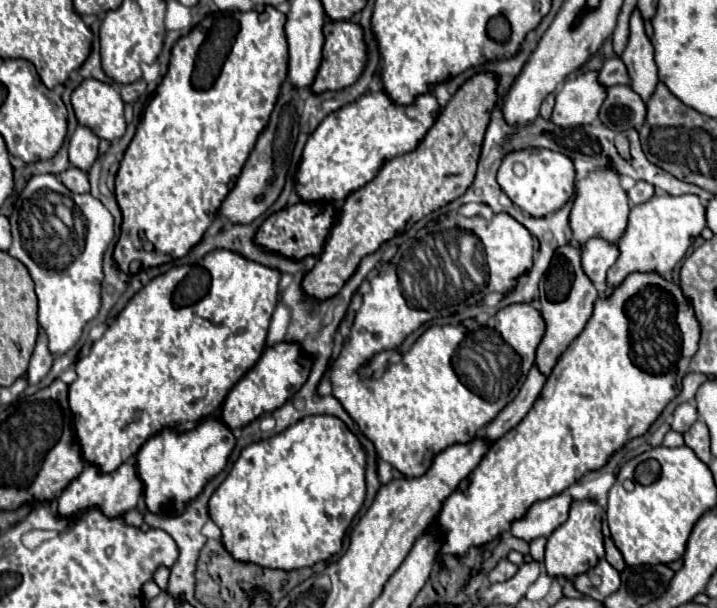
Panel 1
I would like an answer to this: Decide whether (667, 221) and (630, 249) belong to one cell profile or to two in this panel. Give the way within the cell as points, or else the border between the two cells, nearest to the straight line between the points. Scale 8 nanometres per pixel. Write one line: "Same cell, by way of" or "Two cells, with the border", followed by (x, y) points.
Same cell, by way of (654, 243)

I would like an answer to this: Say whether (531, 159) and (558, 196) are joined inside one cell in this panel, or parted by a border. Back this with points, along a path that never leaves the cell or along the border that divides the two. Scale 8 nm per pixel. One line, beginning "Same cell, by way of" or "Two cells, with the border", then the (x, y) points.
Same cell, by way of (544, 177)

